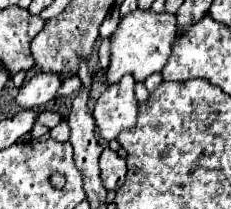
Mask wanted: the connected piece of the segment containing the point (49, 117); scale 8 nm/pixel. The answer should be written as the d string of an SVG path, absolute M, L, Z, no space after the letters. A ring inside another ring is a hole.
M46 110L44 114L40 114L40 118L38 118L38 122L44 124L46 128L50 128L50 130L52 130L54 126L58 126L60 120L62 120L62 114L60 114L60 112L48 112L48 110Z

